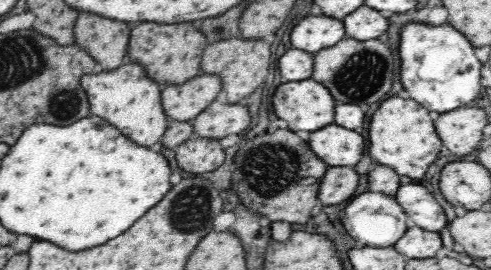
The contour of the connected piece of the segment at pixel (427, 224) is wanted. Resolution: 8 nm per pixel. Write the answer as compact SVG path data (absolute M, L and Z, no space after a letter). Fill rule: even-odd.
M415 180L400 185L394 197L408 214L409 227L440 232L448 224L444 209L424 184L418 184Z

